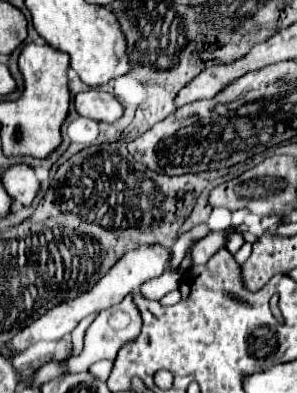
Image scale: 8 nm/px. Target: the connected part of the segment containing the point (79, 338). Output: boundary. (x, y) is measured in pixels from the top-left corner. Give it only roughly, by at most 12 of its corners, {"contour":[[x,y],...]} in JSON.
{"contour":[[98,313],[84,319],[72,331],[70,356],[83,350],[85,332]]}

